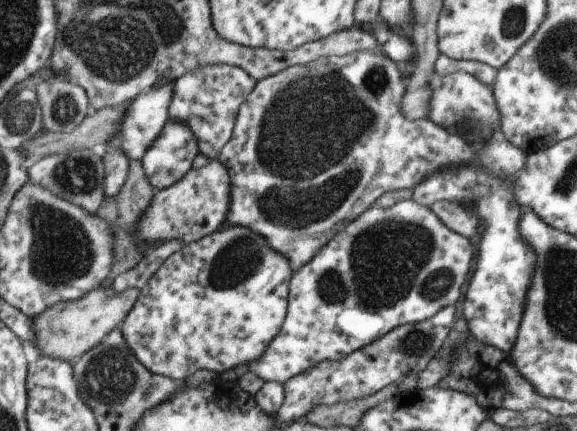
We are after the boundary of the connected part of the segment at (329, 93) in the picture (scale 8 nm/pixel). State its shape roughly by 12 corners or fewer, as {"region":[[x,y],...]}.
{"region":[[384,54],[256,81],[219,160],[223,228],[293,272],[386,192],[440,169],[509,177],[400,109]]}

